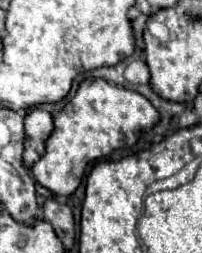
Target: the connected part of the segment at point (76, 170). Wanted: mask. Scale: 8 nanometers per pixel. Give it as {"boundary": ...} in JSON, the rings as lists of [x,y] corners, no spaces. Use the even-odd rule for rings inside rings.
{"boundary":[[[86,78],[74,98],[54,118],[56,128],[46,142],[46,154],[32,166],[32,174],[56,196],[70,196],[80,186],[90,162],[106,158],[118,148],[134,146],[140,134],[158,124],[158,120],[158,110],[142,94],[114,86],[102,78]]]}

